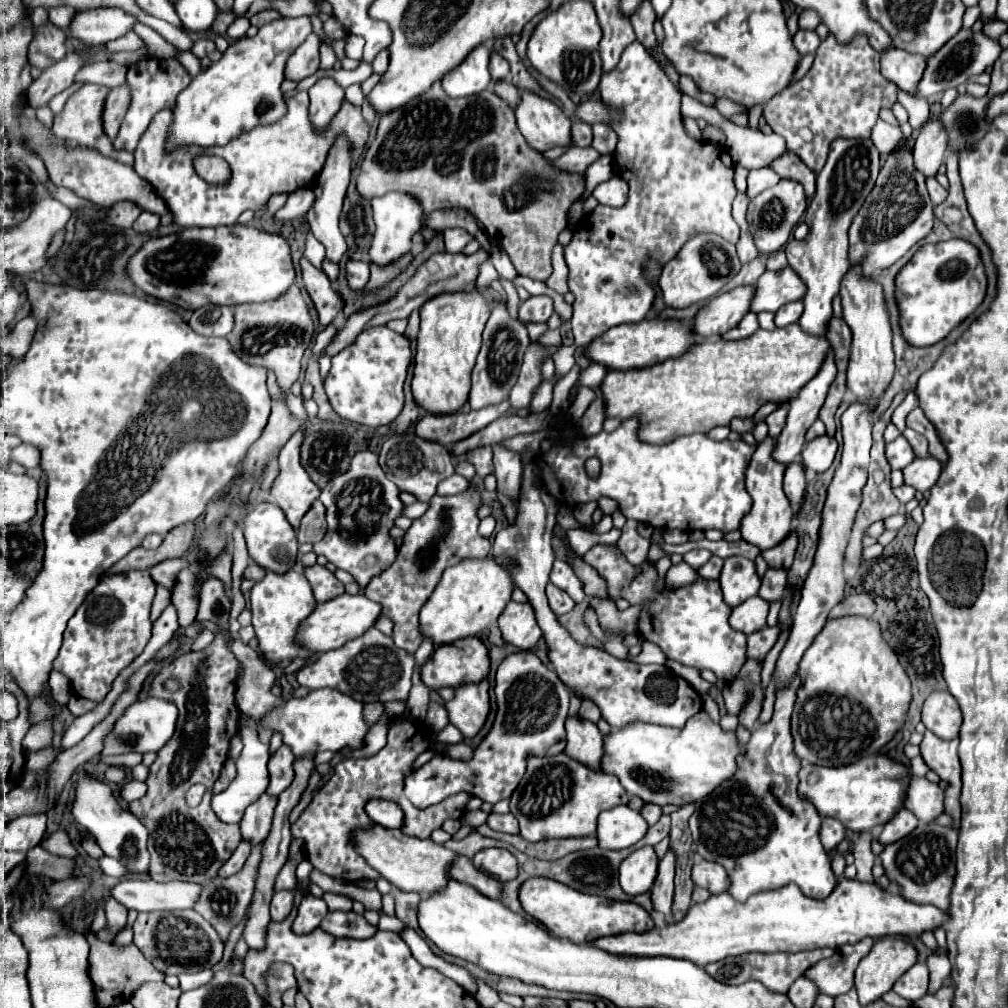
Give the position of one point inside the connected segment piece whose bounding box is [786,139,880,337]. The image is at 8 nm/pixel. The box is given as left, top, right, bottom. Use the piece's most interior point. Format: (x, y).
(820, 260)

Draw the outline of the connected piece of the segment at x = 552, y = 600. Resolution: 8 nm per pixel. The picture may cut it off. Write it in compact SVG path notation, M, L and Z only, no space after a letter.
M552 583L546 585L546 597L548 597L550 609L552 609L556 615L564 615L564 613L572 611L572 607L574 607L574 601L572 601L562 589L558 589L558 587L552 585Z

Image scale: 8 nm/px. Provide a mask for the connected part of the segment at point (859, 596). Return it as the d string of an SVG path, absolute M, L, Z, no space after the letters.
M856 593L856 595L844 597L830 611L830 617L842 617L842 615L864 615L864 617L872 617L874 611L876 611L874 599L868 593Z

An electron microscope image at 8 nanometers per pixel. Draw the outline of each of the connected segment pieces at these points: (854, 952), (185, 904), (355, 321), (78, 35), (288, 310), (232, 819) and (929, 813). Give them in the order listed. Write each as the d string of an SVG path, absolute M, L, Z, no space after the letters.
M864 937L858 943L846 945L840 953L834 953L830 959L820 961L814 969L808 969L806 977L812 979L818 989L830 997L848 993L854 987L854 973L858 963L870 953L874 945L872 937Z
M122 879L112 891L114 899L126 909L168 911L192 909L202 893L202 885L184 881L156 883L152 879Z
M482 249L476 251L474 255L468 255L468 257L462 255L462 253L436 253L436 255L432 255L428 261L424 261L424 263L416 269L416 273L406 281L404 287L398 289L398 293L396 293L392 299L388 299L386 303L378 303L378 305L374 305L374 307L364 307L364 309L352 313L352 315L344 321L344 325L336 329L332 341L330 341L328 347L324 349L324 355L334 357L336 353L340 353L344 347L348 347L348 345L356 339L356 335L358 335L362 329L368 329L368 327L374 327L374 325L386 325L386 323L392 321L392 319L404 319L404 317L408 317L414 309L422 307L426 301L430 301L430 299L434 299L434 297L438 297L438 295L442 295L442 293L464 291L468 283L474 283L474 281L476 281L478 265L480 265L482 261L486 261L486 259L488 259L488 255L486 255Z
M116 7L78 11L66 29L66 39L78 39L84 45L104 45L132 31L134 23L134 17Z
M292 285L284 295L280 295L274 301L236 305L234 319L236 325L232 333L226 337L232 349L248 363L272 369L278 377L280 387L288 391L300 375L300 359L314 337L314 323L298 285Z
M252 721L242 729L242 741L244 741L244 749L242 749L242 755L238 757L236 761L236 767L238 767L238 775L236 779L230 783L230 787L222 793L216 793L212 797L212 811L218 815L220 821L224 823L240 823L242 817L244 817L244 811L248 805L252 805L268 787L268 745L260 743L258 739L258 733L252 729Z
M910 775L904 809L912 811L922 823L930 823L934 817L942 815L942 801L944 789L940 789L938 783L930 783L926 777Z

